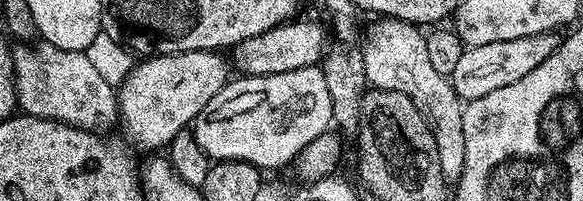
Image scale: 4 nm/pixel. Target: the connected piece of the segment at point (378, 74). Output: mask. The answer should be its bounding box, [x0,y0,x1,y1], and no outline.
[361,16,465,184]

